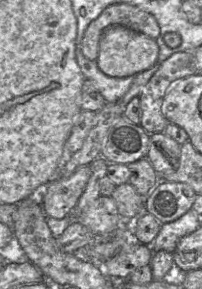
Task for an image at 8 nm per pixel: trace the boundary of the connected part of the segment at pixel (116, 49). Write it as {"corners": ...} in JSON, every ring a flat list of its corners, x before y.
{"corners":[[109,26,100,41,97,59,100,70,124,78,150,69,157,62,157,40,123,26]]}

